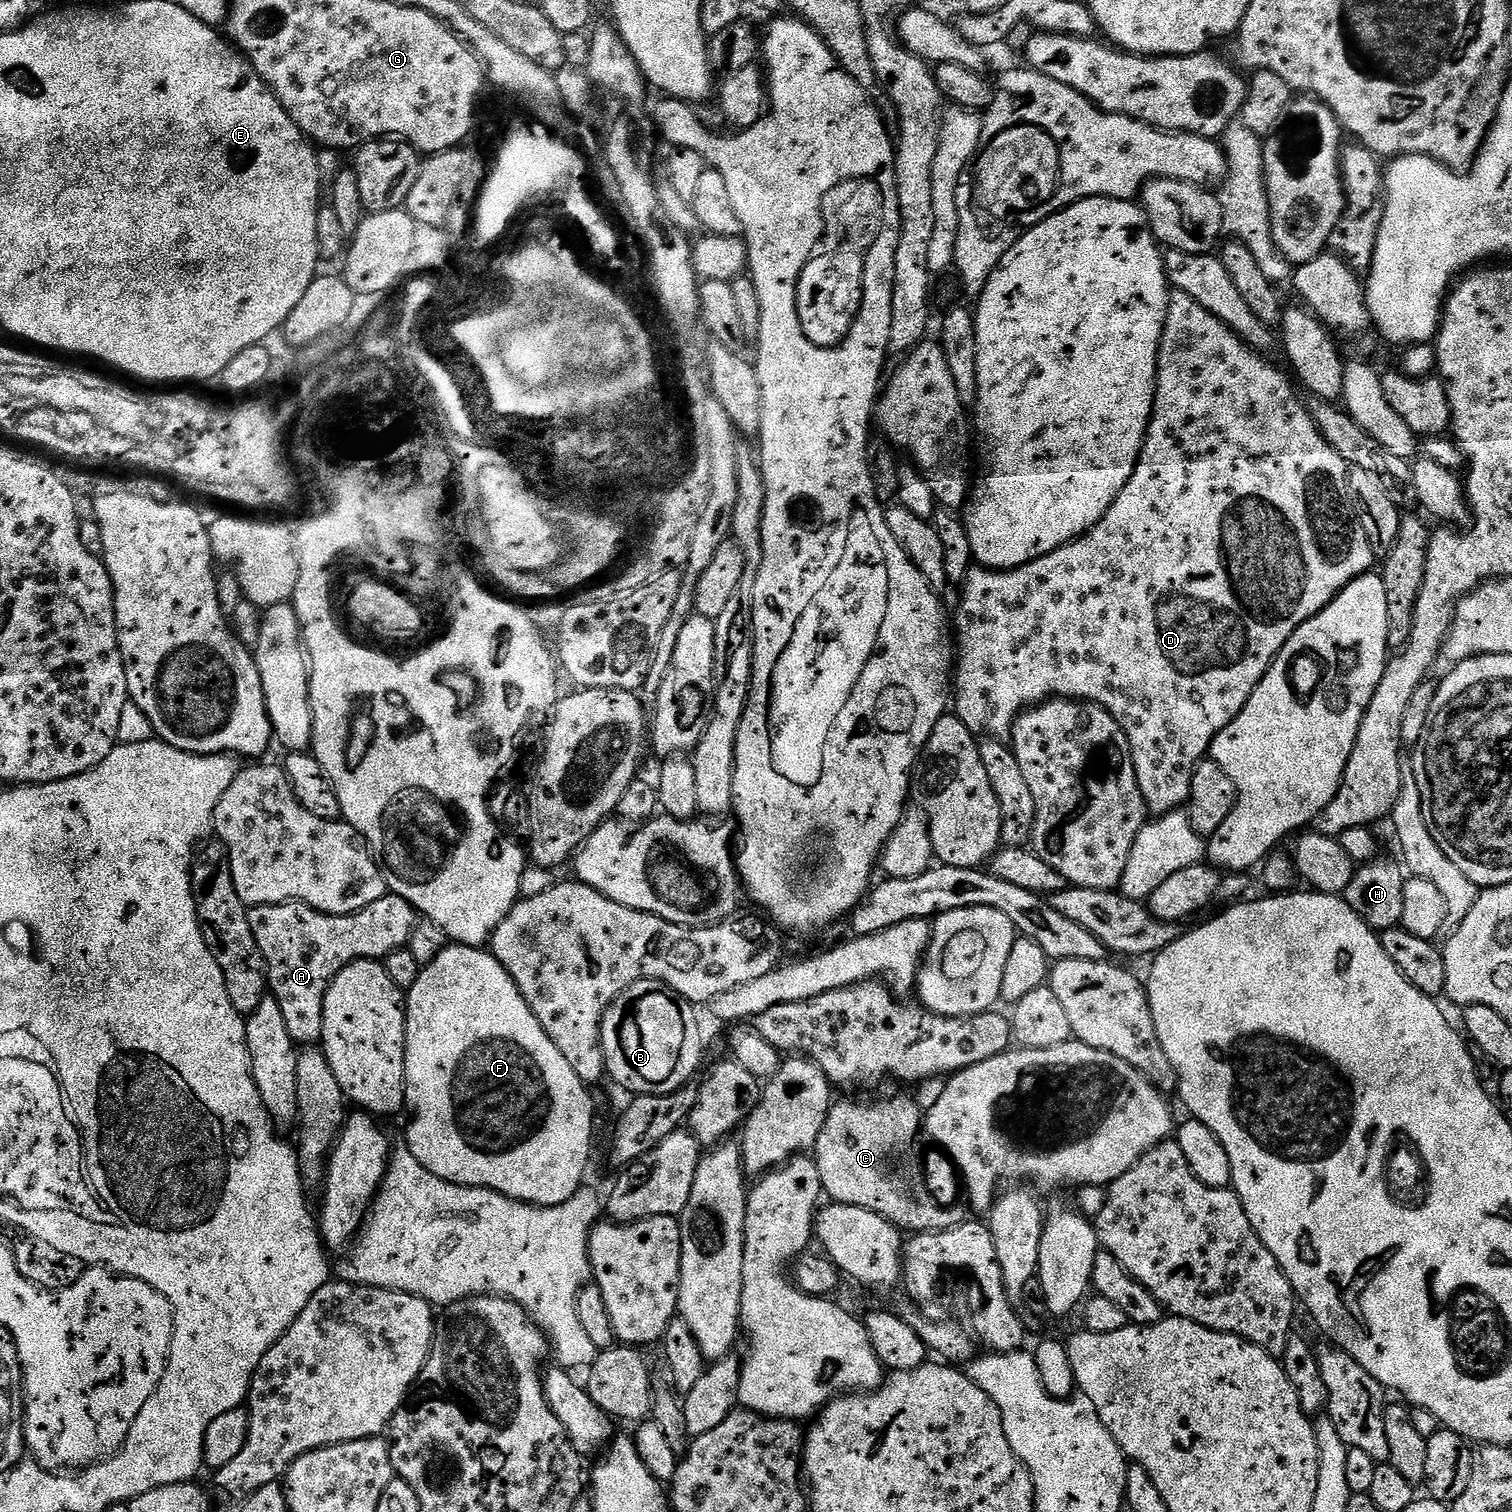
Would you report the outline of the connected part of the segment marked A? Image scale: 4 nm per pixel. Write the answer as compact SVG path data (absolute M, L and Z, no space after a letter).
M386 894L382 898L378 898L378 902L374 902L370 906L366 906L362 910L358 910L354 914L346 914L345 916L328 916L324 912L319 912L311 908L309 904L301 904L299 902L289 902L286 904L263 904L257 908L249 907L248 917L250 918L250 930L254 930L254 938L258 942L258 950L262 950L262 958L264 964L268 968L268 986L270 994L278 1002L278 1007L282 1009L282 1015L286 1018L286 1030L290 1030L290 1038L298 1046L316 1046L323 1041L324 1038L324 996L328 993L328 988L332 985L332 980L346 966L350 966L355 960L379 960L383 961L391 952L401 951L409 943L412 931L415 930L418 923L418 913L412 907L410 902L406 902L406 898L401 896L393 896Z

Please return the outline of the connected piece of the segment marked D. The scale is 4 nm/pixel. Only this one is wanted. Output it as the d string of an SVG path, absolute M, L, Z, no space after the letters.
M1173 291L1168 297L1168 309L1166 310L1166 322L1162 330L1160 339L1160 349L1158 350L1158 362L1156 363L1156 397L1152 407L1152 420L1148 423L1148 432L1144 435L1144 445L1140 451L1140 457L1136 463L1134 474L1130 482L1118 494L1118 498L1110 506L1110 510L1105 516L1085 532L1079 540L1071 540L1069 544L1063 544L1058 550L1046 554L1037 560L1031 560L1020 568L1011 568L1009 572L993 572L990 568L981 568L973 566L968 572L967 579L964 580L960 596L960 605L954 612L954 644L958 649L958 655L954 660L954 714L965 724L974 734L983 734L988 738L1004 738L1011 733L1012 727L1016 724L1016 719L1020 713L1027 712L1029 708L1035 708L1038 704L1043 704L1045 700L1059 698L1061 700L1075 700L1077 702L1087 702L1097 704L1098 707L1104 708L1122 726L1122 730L1128 739L1130 754L1134 762L1134 770L1138 774L1138 786L1142 790L1145 809L1153 817L1164 816L1167 812L1175 812L1183 809L1188 803L1188 795L1192 792L1192 779L1194 770L1200 765L1201 760L1209 755L1214 738L1238 718L1238 714L1246 706L1250 694L1258 686L1258 682L1268 673L1268 667L1275 660L1278 653L1284 649L1286 642L1311 616L1317 616L1323 608L1330 603L1338 593L1352 580L1363 576L1365 572L1373 567L1374 557L1370 550L1370 542L1366 542L1366 530L1362 530L1359 519L1348 509L1347 500L1350 500L1348 491L1348 469L1349 465L1344 459L1337 454L1334 446L1322 438L1316 424L1309 415L1307 407L1296 397L1296 392L1292 389L1293 381L1283 376L1274 365L1268 361L1261 353L1252 351L1235 332L1232 332L1210 310L1206 310L1199 305L1192 297L1185 293Z

